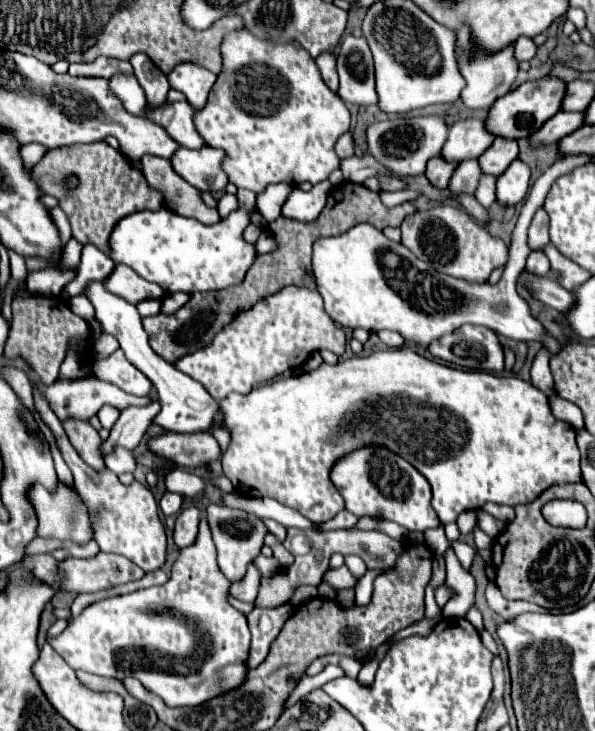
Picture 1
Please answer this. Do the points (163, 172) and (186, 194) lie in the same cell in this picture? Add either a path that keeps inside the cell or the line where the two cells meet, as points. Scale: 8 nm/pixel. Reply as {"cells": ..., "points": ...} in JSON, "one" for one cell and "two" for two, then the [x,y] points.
{"cells":"one","points":[[177,182]]}

